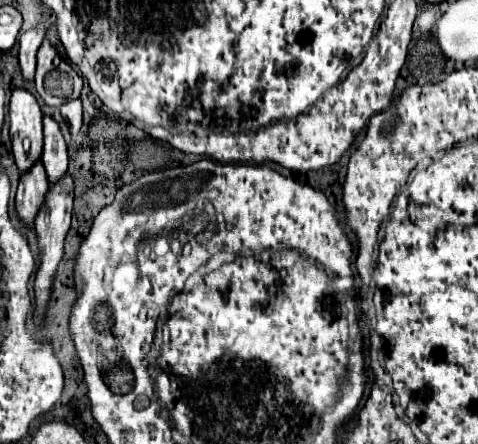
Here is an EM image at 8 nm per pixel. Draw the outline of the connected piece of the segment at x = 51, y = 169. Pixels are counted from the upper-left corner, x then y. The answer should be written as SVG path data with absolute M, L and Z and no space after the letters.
M44 116L44 154L42 154L42 164L48 174L48 182L56 184L66 168L68 168L68 150L64 144L64 138L60 134L58 124L54 118Z

